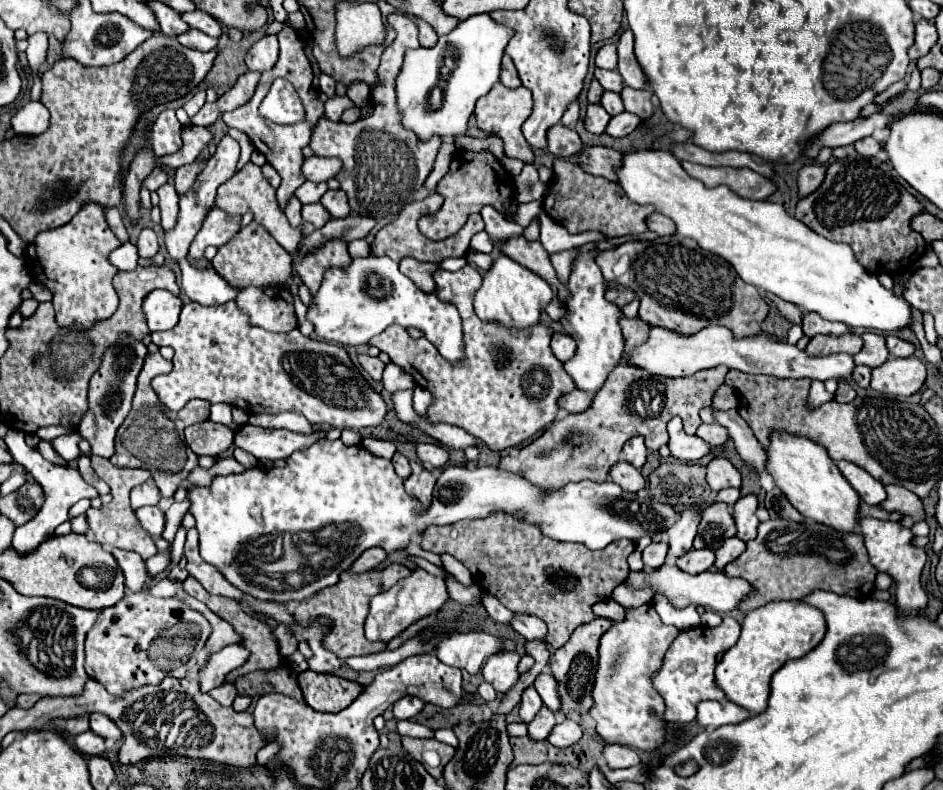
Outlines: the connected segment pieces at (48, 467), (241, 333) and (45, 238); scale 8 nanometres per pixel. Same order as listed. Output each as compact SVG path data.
M10 430L10 432L6 434L4 442L8 444L8 450L10 450L14 462L22 464L22 466L36 478L36 482L42 486L44 496L46 496L44 506L40 508L38 516L34 516L34 520L26 522L24 526L18 526L16 532L14 532L12 548L14 548L14 550L22 550L22 554L30 554L30 552L34 552L42 542L46 542L46 540L54 534L56 526L60 526L62 522L69 520L68 508L72 508L72 504L76 504L76 502L84 498L96 498L99 496L99 493L96 488L90 488L90 484L86 484L86 482L82 480L82 476L80 476L80 472L78 472L76 468L72 468L72 466L58 466L58 464L52 464L52 462L44 460L42 454L40 454L36 448L32 448L32 446L26 444L24 436L26 436L24 432Z
M234 300L222 306L202 306L196 302L184 304L178 324L170 330L152 332L152 342L156 346L172 346L176 352L176 366L172 368L172 372L168 376L156 376L152 380L152 388L158 400L168 410L180 410L188 400L202 398L210 404L228 402L232 406L240 406L248 414L254 414L256 410L274 414L298 412L306 416L310 424L340 430L360 430L366 426L378 426L388 414L384 398L364 380L364 376L352 364L348 352L342 346L302 336L298 328L286 334L272 334L262 328L254 328L248 324L248 316L238 310Z
M86 202L62 228L40 232L28 246L24 254L28 272L32 280L38 280L54 294L52 304L62 328L76 322L90 328L96 320L104 320L114 314L118 308L118 296L114 292L112 278L118 274L118 268L108 262L108 256L118 246L120 240L106 222L106 208L92 202Z

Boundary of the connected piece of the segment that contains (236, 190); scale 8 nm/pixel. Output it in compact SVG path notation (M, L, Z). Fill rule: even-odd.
M248 162L242 170L238 170L230 182L224 182L220 188L218 188L218 194L216 194L216 202L212 208L220 208L224 210L230 218L236 218L236 216L244 216L246 212L252 212L254 216L254 222L260 224L264 230L268 230L272 234L272 238L284 248L288 250L290 254L294 254L294 248L298 248L300 240L302 240L302 230L300 228L292 228L286 220L286 216L280 212L278 208L278 202L276 202L276 194L274 194L274 188L268 184L268 180L262 176L260 168L252 162Z

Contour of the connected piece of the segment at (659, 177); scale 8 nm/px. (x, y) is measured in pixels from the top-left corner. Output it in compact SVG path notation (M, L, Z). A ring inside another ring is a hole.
M638 150L624 152L622 162L616 172L616 182L626 192L628 200L634 204L650 204L660 214L668 216L676 224L676 236L686 236L698 242L700 248L722 256L726 262L734 266L738 276L766 292L780 296L786 302L800 306L806 312L818 312L826 320L844 322L850 328L866 328L876 332L896 332L900 328L910 326L910 304L904 298L896 298L892 290L886 290L878 278L866 272L852 250L846 244L830 242L810 228L806 228L800 220L792 218L782 204L774 202L754 202L744 200L738 194L730 192L726 186L706 188L700 180L688 176L676 156L668 150Z

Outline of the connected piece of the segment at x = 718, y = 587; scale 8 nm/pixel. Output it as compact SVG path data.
M662 564L660 568L646 572L646 570L638 570L638 572L630 572L628 578L624 580L626 586L630 588L650 588L654 594L662 594L666 596L672 606L676 608L686 608L686 606L704 606L712 612L720 612L720 614L728 614L732 610L738 610L740 602L744 598L750 596L750 592L754 592L754 586L750 582L746 582L744 578L732 578L726 576L720 570L706 570L700 574L688 574L684 570L680 570L678 566L668 566Z

